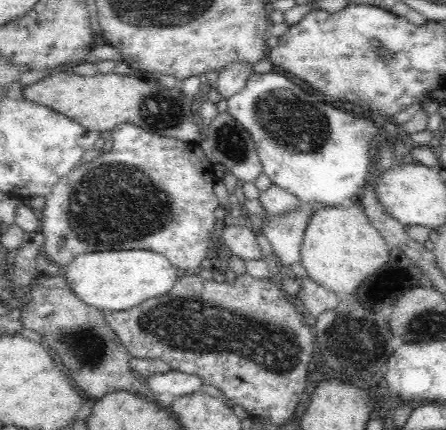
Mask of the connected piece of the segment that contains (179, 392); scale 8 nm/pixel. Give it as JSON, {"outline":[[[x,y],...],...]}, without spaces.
{"outline":[[[171,371],[155,373],[145,378],[146,386],[161,399],[174,399],[201,390],[201,380],[196,375]]]}

